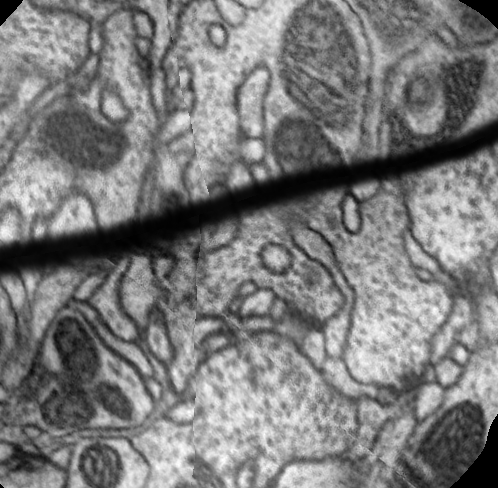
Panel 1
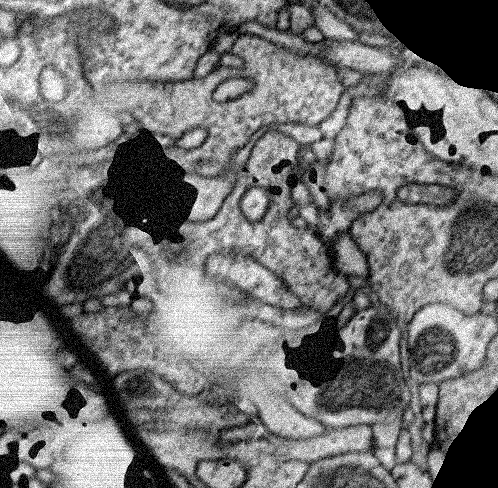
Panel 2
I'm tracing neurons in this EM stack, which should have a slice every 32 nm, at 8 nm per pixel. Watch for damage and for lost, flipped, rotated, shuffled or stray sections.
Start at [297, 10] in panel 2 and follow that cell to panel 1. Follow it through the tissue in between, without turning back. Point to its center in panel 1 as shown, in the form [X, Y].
[444, 374]

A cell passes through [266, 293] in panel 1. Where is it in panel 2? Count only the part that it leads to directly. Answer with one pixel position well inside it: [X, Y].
[309, 214]

